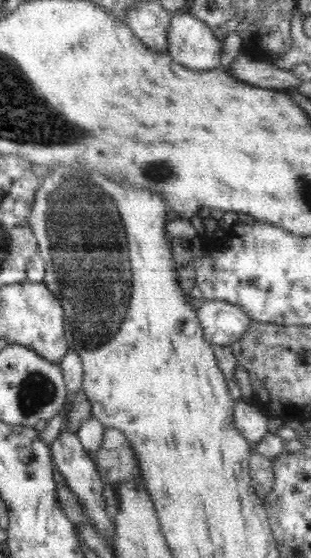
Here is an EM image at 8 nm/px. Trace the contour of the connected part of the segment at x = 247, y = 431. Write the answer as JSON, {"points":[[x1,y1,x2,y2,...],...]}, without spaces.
{"points":[[243,398,235,400,233,417,235,427,248,442,255,443,266,436,268,416,258,406,245,402]]}

